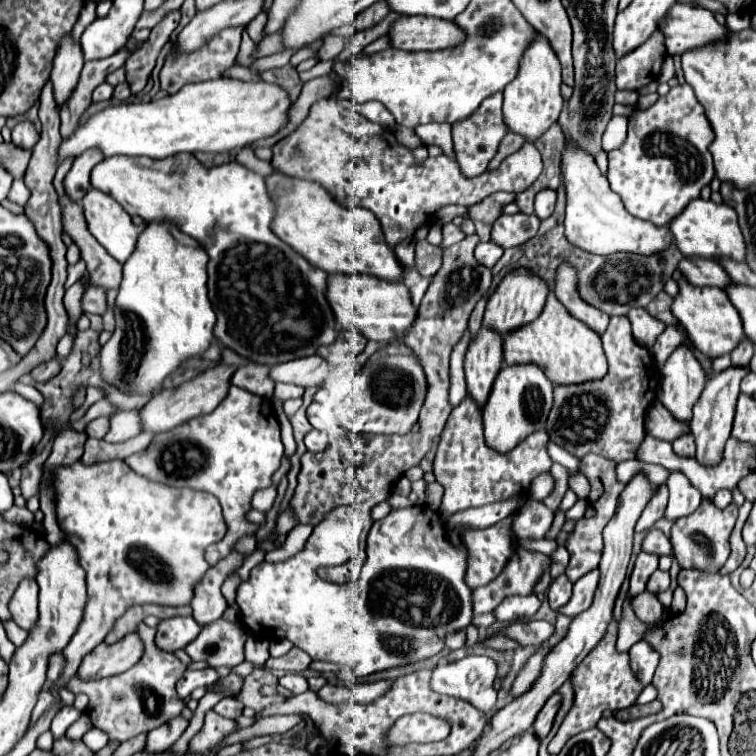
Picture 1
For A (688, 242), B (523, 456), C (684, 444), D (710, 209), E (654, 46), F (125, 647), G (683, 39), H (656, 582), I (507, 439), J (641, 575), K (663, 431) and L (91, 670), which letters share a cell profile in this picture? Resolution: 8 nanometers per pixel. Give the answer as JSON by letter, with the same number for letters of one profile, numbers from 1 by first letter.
{"A":1,"B":2,"C":3,"D":1,"E":4,"F":5,"G":6,"H":7,"I":8,"J":9,"K":10,"L":5}

